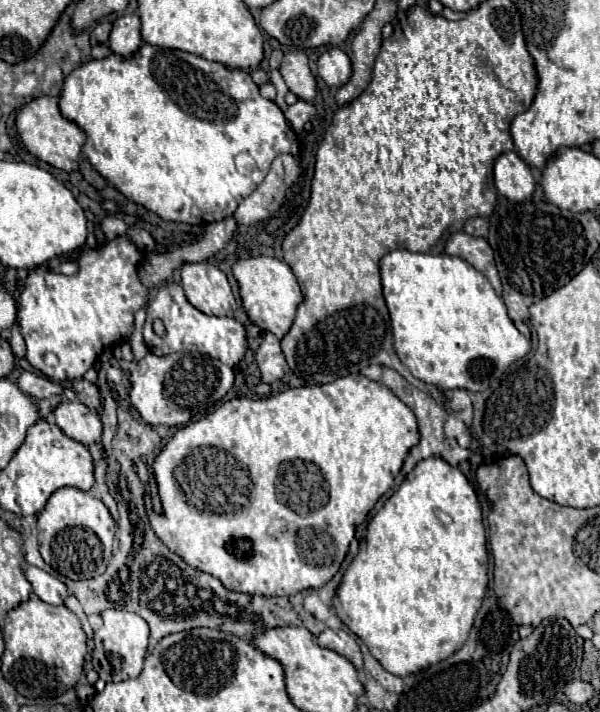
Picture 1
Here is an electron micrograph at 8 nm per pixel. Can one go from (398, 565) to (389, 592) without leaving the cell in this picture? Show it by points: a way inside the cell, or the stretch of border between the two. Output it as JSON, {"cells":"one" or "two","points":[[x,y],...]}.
{"cells":"one","points":[[400,580]]}

